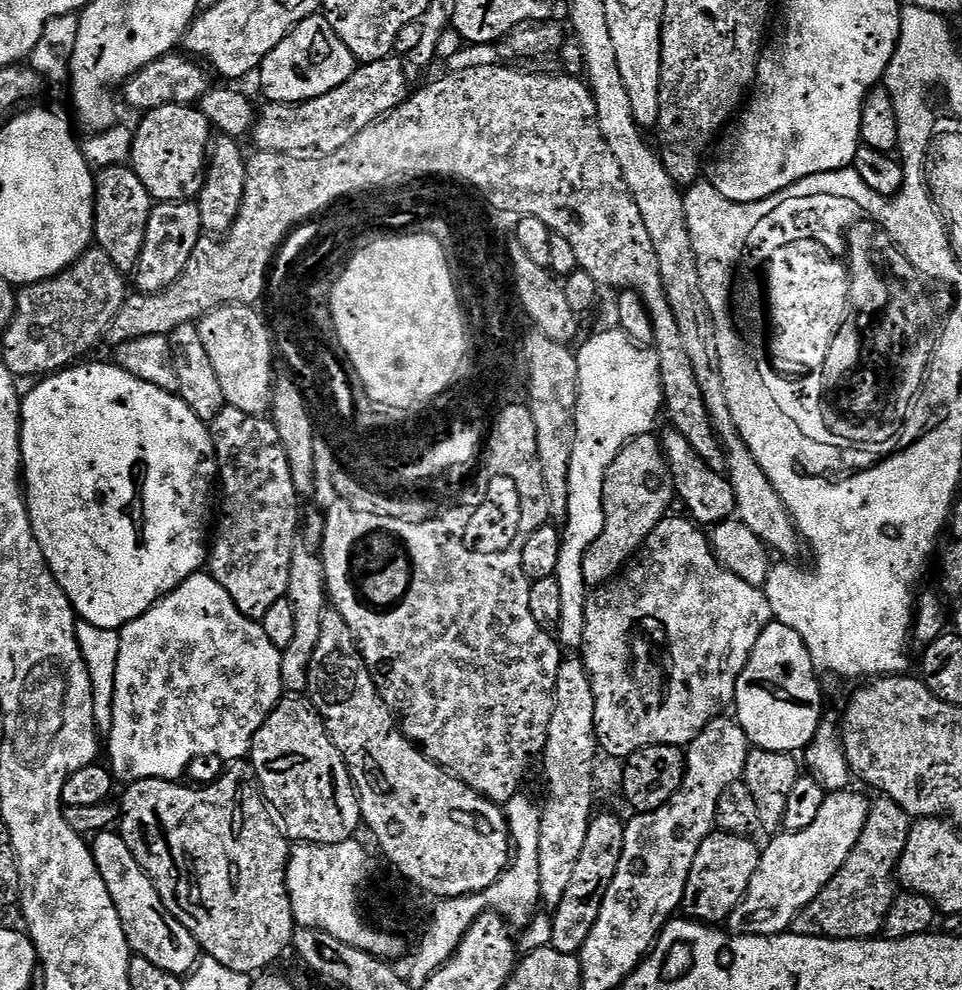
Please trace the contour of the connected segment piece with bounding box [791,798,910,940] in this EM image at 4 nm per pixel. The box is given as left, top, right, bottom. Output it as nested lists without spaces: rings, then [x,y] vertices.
[[[887,798],[876,799],[880,800],[871,801],[862,834],[844,865],[836,871],[835,878],[820,891],[818,898],[811,900],[792,920],[791,931],[795,935],[817,936],[827,940],[871,940],[881,935],[884,919],[898,892],[894,883],[894,873],[900,855],[904,853],[904,844],[908,841],[910,818],[894,801]]]

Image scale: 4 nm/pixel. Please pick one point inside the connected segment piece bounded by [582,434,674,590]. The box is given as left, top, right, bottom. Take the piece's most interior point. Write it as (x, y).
(642, 477)

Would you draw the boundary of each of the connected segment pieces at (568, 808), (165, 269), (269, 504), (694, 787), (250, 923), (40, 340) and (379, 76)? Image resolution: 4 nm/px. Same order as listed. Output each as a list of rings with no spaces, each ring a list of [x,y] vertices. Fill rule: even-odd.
[[[566,660],[561,663],[550,705],[552,712],[548,716],[547,745],[542,753],[549,790],[546,806],[543,805],[541,813],[539,886],[543,905],[555,908],[569,885],[572,865],[581,853],[594,810],[593,760],[598,753],[598,741],[593,722],[592,684],[584,671],[583,661]]]
[[[166,200],[157,203],[146,226],[146,242],[140,260],[136,263],[134,279],[141,293],[155,294],[168,288],[186,270],[194,246],[202,239],[202,216],[199,206],[192,200]]]
[[[225,406],[211,421],[212,445],[216,451],[218,469],[218,508],[220,521],[214,524],[214,539],[206,556],[207,571],[230,594],[243,616],[260,622],[274,602],[285,599],[290,586],[292,550],[297,547],[296,527],[300,512],[296,509],[298,497],[288,466],[284,448],[280,445],[278,430],[271,419],[251,416],[237,408]]]
[[[719,716],[709,721],[687,745],[683,782],[664,805],[668,809],[668,820],[676,820],[676,824],[680,824],[680,820],[688,820],[688,824],[700,824],[700,828],[710,834],[715,823],[718,798],[726,786],[737,783],[743,777],[749,751],[748,738],[735,719]]]
[[[232,762],[228,768],[213,784],[205,788],[187,788],[184,782],[173,782],[170,780],[138,780],[127,785],[128,793],[124,796],[122,803],[122,815],[118,821],[118,831],[124,837],[126,846],[130,850],[148,877],[154,882],[166,910],[190,934],[200,943],[200,951],[205,956],[217,959],[222,966],[230,970],[245,972],[249,974],[260,974],[265,971],[284,951],[289,951],[294,931],[298,928],[297,922],[292,916],[292,903],[288,897],[288,858],[290,855],[290,841],[284,835],[279,823],[274,819],[270,811],[268,801],[265,800],[263,792],[260,791],[260,783],[256,781],[256,774],[252,770],[251,763]]]
[[[93,246],[89,248],[87,252],[81,254],[65,272],[59,272],[56,276],[52,276],[48,280],[39,280],[37,284],[23,285],[23,287],[16,292],[16,313],[14,314],[14,318],[10,322],[10,326],[2,334],[2,340],[4,340],[4,356],[2,356],[2,362],[12,371],[13,377],[36,376],[32,378],[43,378],[49,374],[55,374],[69,366],[75,365],[81,358],[87,357],[84,355],[86,355],[103,336],[105,339],[106,333],[111,329],[112,319],[120,313],[121,308],[123,308],[126,303],[124,280],[126,280],[125,273],[118,271],[118,269],[112,265],[110,258],[106,258],[106,254],[102,249]]]
[[[399,59],[376,60],[372,64],[361,63],[356,72],[342,86],[330,90],[330,94],[322,94],[313,100],[306,100],[302,104],[273,104],[265,103],[264,109],[260,108],[255,117],[255,124],[250,131],[250,139],[256,143],[255,147],[262,152],[287,152],[289,154],[327,154],[342,150],[346,142],[350,142],[366,126],[373,124],[375,120],[381,120],[383,116],[393,112],[403,104],[410,95],[410,77],[404,70],[403,63]]]

